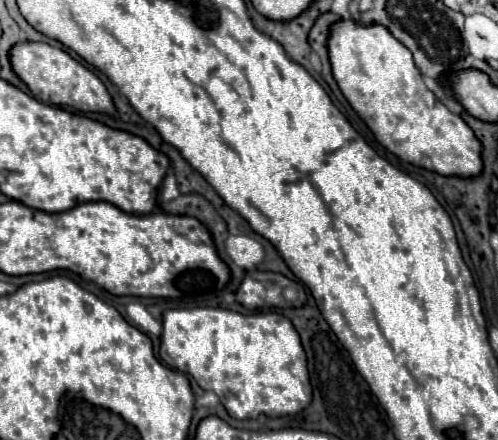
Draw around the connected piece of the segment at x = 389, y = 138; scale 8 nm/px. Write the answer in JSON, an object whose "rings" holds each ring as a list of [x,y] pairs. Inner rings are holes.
{"rings":[[[342,20],[332,26],[330,30],[330,64],[332,74],[350,102],[350,106],[360,114],[360,118],[368,124],[368,128],[374,132],[376,140],[388,148],[394,156],[398,156],[404,162],[410,162],[414,166],[426,168],[430,172],[442,174],[442,176],[460,176],[460,178],[474,178],[482,172],[482,144],[474,136],[472,128],[464,122],[462,116],[448,110],[424,84],[418,68],[414,68],[414,58],[410,56],[408,48],[402,48],[386,28],[374,24],[374,26],[362,26],[350,20]]]}

